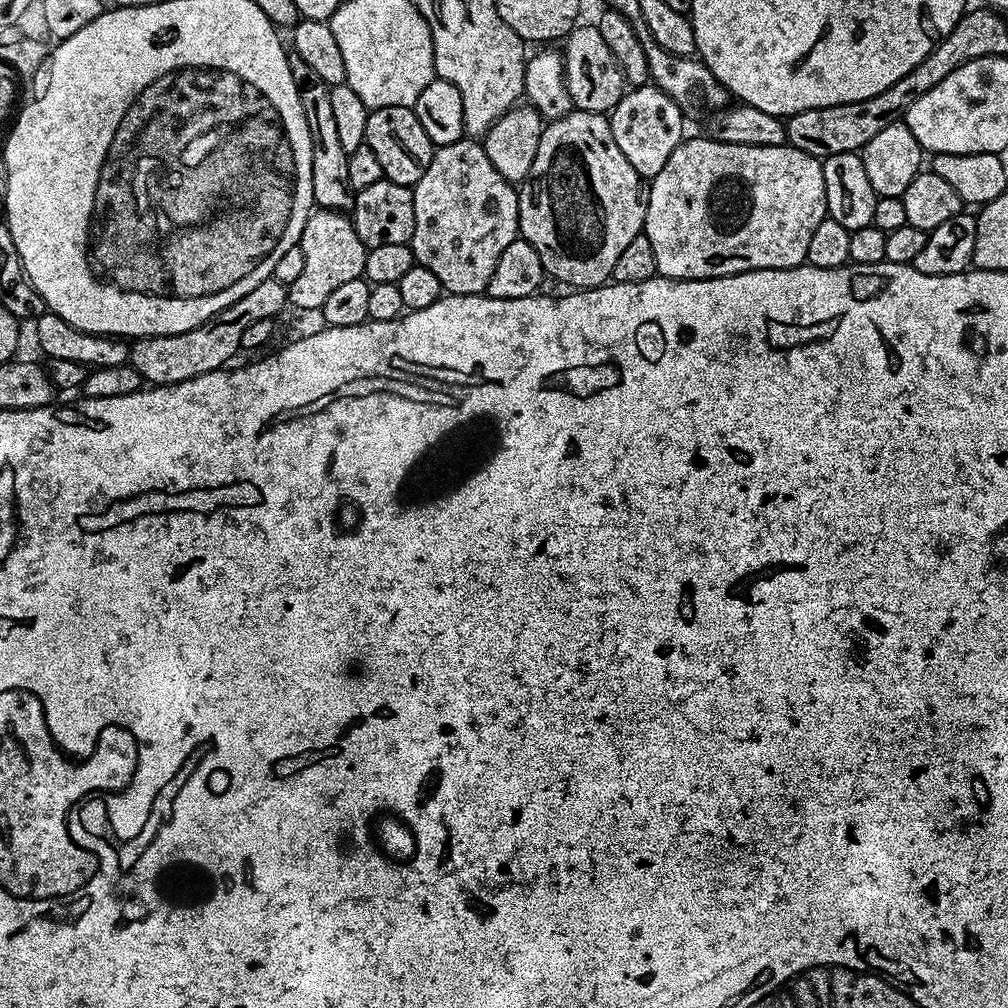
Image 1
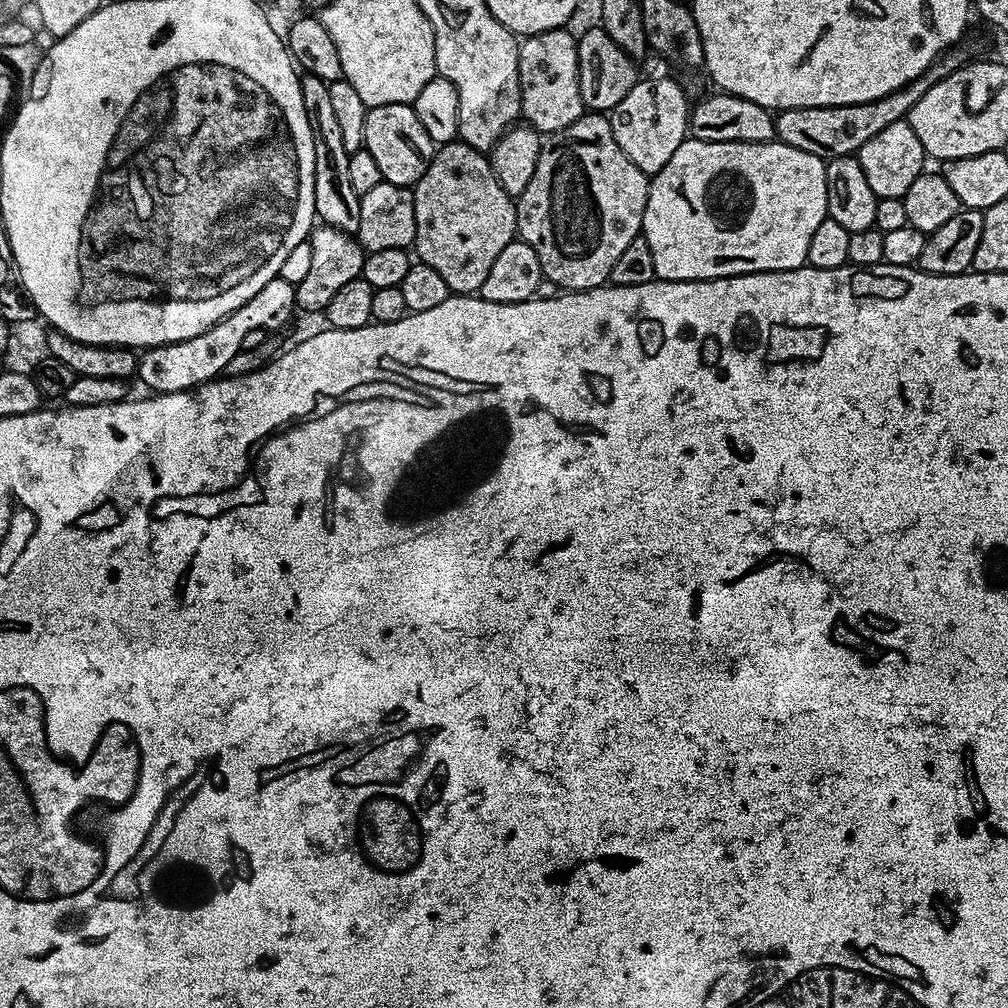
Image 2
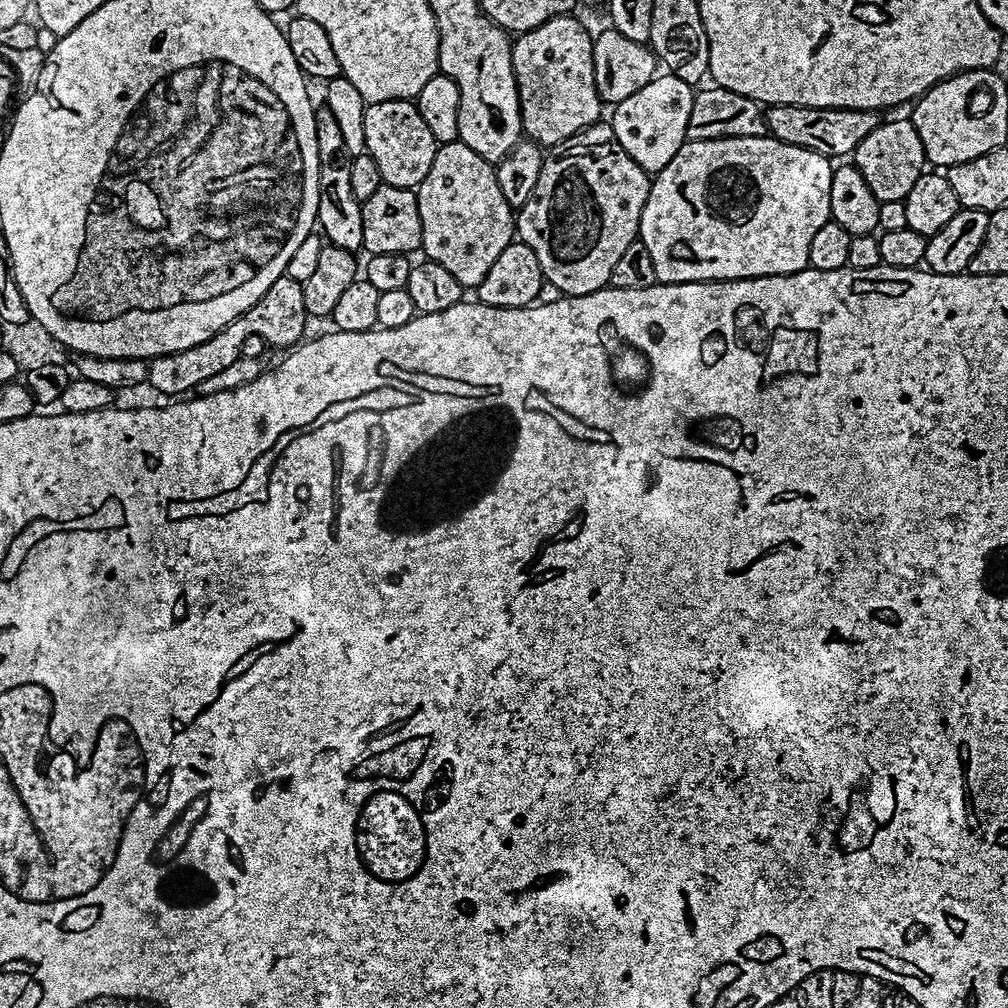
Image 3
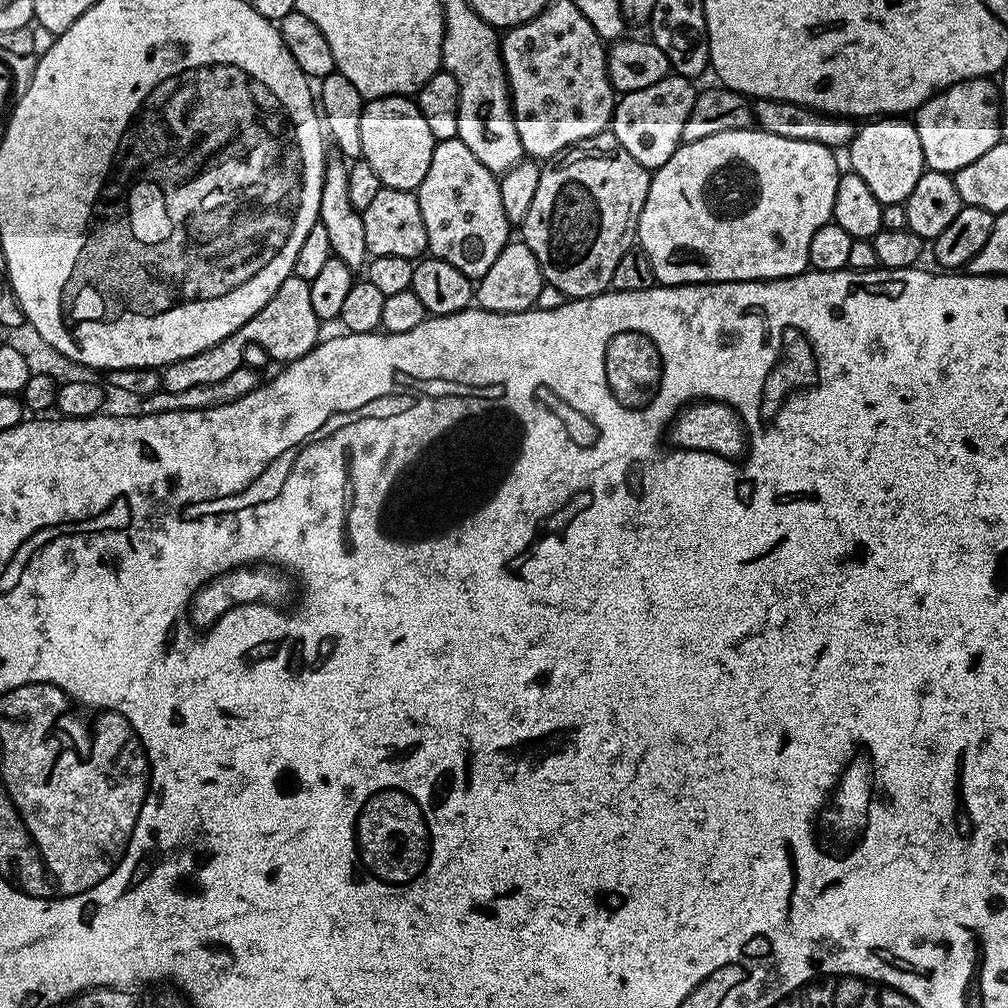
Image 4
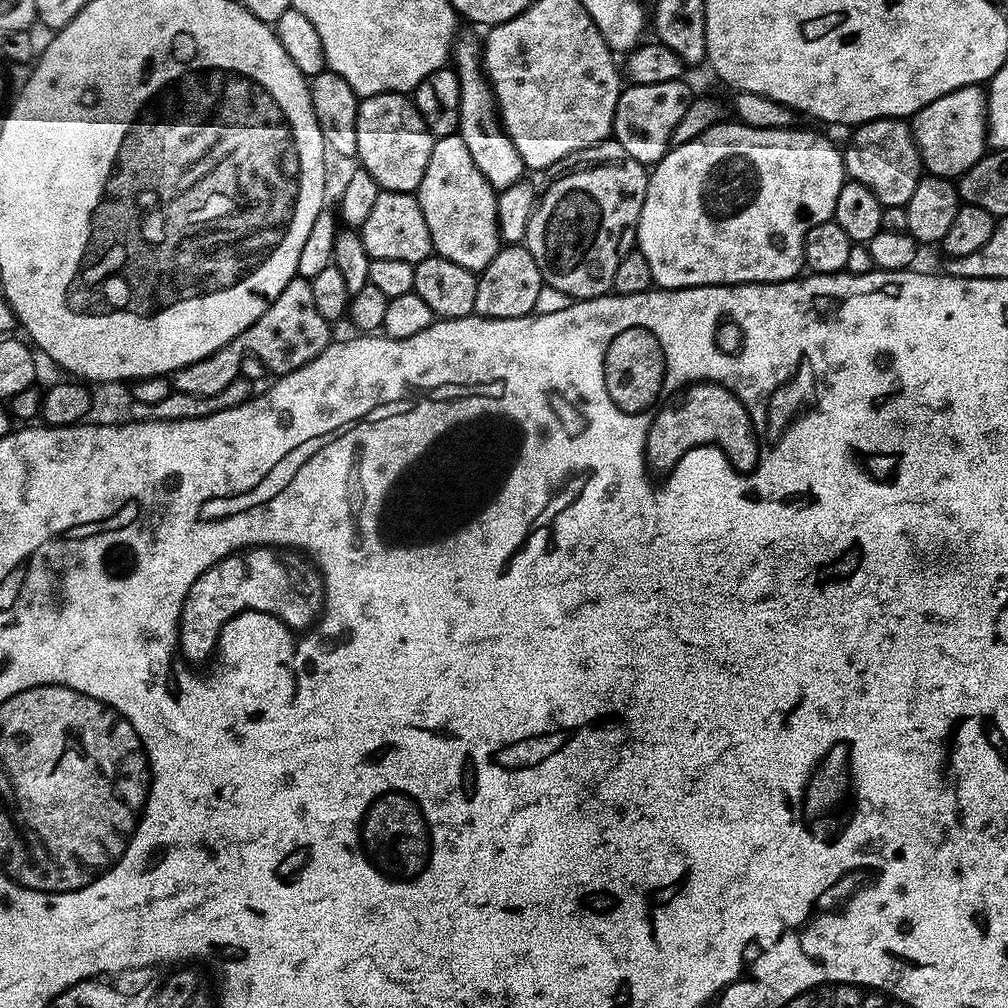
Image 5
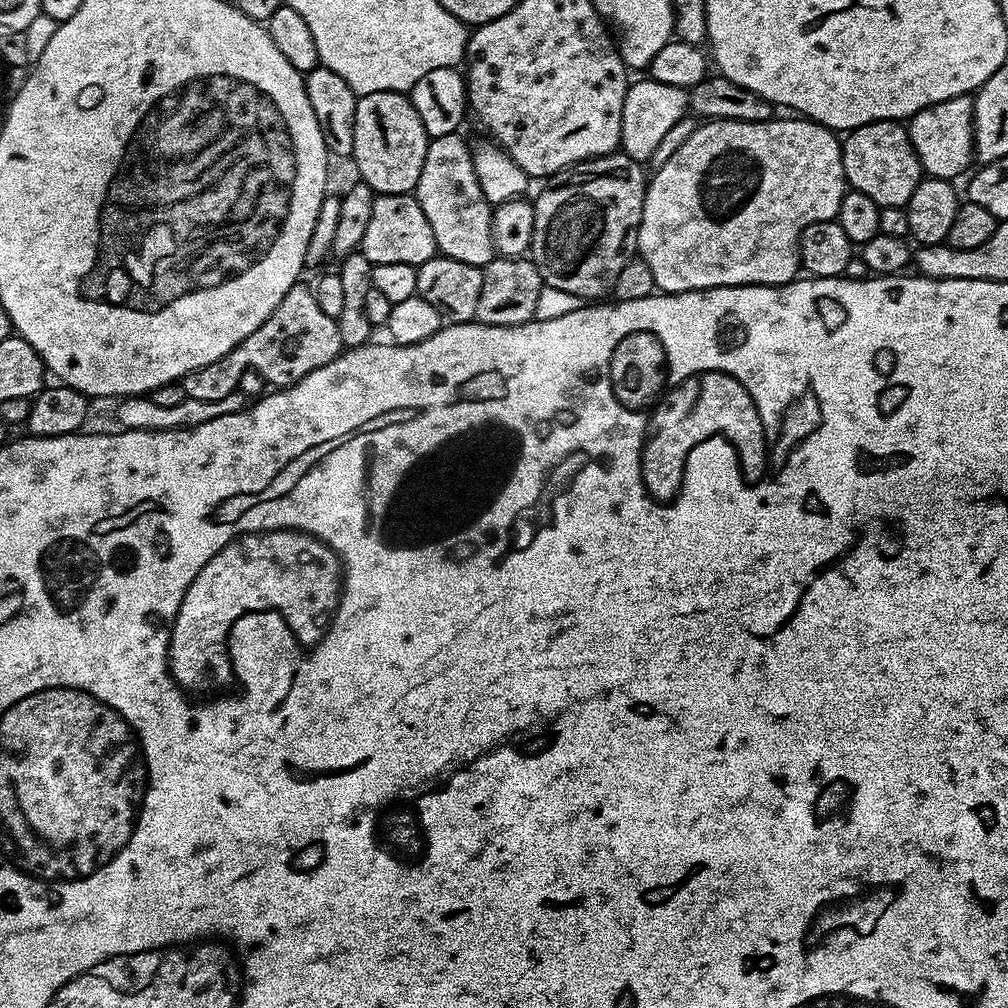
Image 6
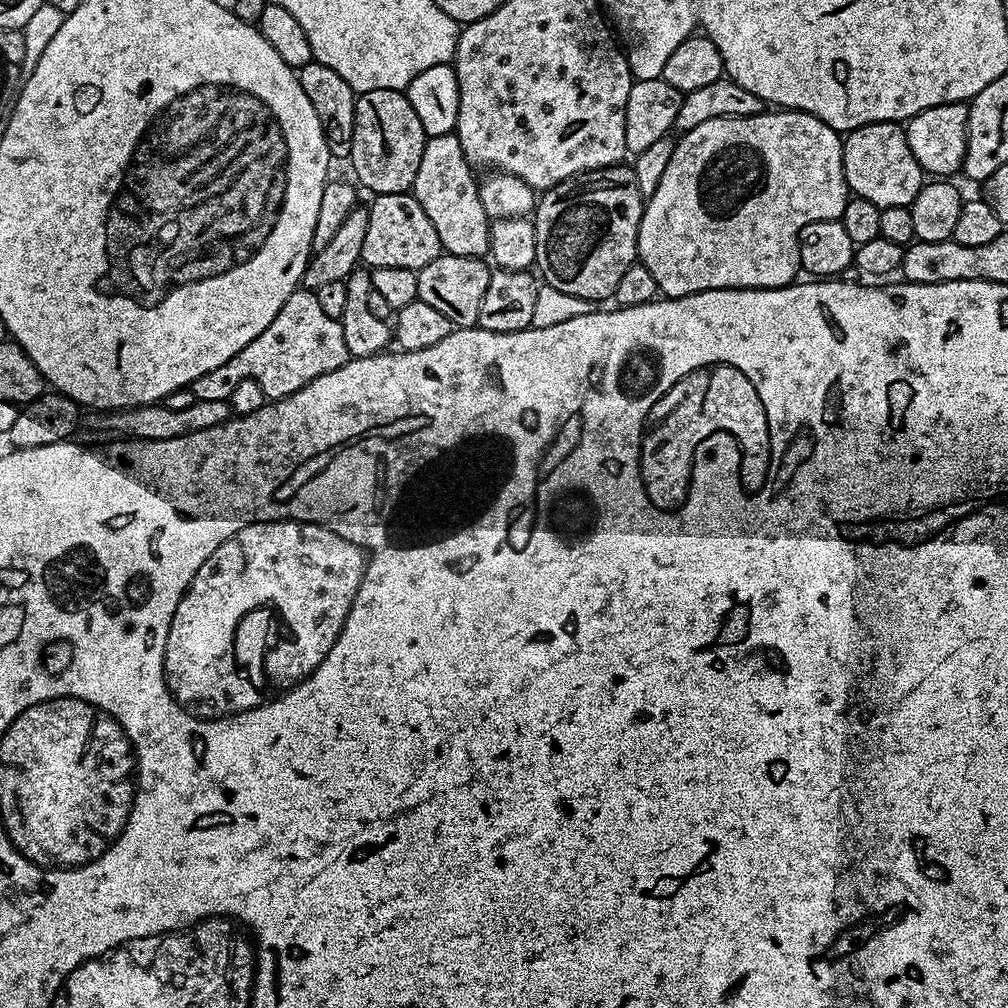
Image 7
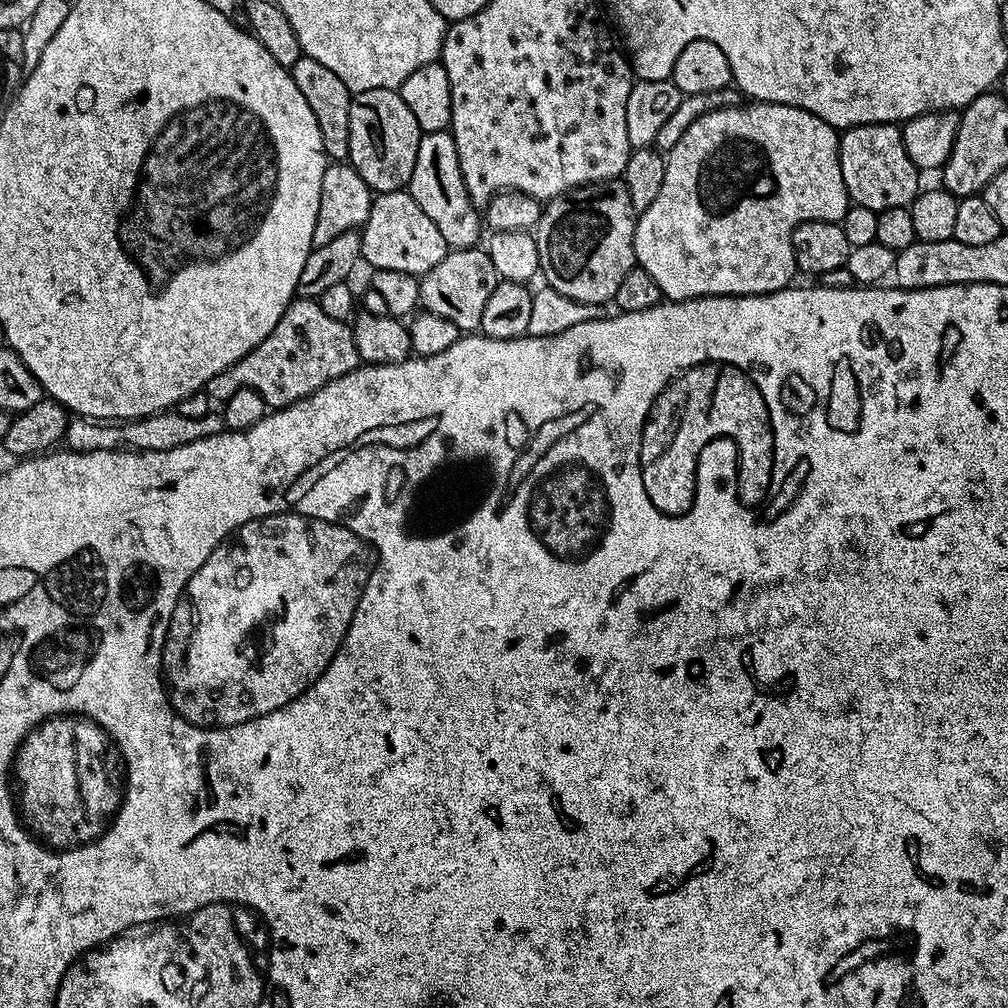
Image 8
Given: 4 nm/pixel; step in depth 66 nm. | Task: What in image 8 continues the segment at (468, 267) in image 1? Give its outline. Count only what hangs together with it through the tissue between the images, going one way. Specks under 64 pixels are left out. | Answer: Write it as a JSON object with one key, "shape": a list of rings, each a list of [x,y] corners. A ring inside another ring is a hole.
{"shape":[[[451,131],[425,132],[421,135],[414,174],[410,174],[406,191],[414,198],[414,202],[418,202],[418,206],[422,206],[422,214],[426,214],[426,218],[438,226],[438,234],[446,238],[449,249],[474,248],[481,243],[482,216],[466,190]]]}

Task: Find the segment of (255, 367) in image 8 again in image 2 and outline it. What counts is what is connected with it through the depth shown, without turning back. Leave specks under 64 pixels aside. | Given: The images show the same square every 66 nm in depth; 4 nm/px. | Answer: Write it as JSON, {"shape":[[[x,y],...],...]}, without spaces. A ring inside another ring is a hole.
{"shape":[[[280,275],[275,276],[270,282],[266,282],[266,286],[262,286],[262,290],[258,290],[258,294],[254,294],[254,298],[250,298],[250,302],[246,302],[246,306],[238,306],[238,310],[210,326],[210,330],[198,334],[198,338],[186,338],[186,342],[143,349],[138,356],[136,376],[152,394],[189,392],[199,384],[217,379],[227,369],[230,358],[240,352],[242,338],[250,330],[279,333],[287,329],[284,327],[287,326],[292,312],[296,311],[296,285],[286,282]]]}

